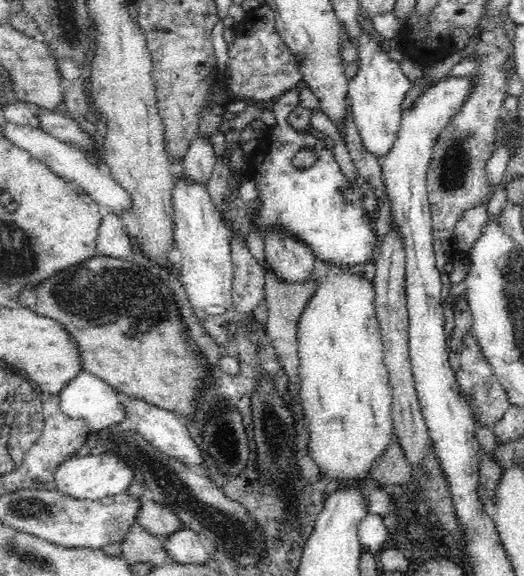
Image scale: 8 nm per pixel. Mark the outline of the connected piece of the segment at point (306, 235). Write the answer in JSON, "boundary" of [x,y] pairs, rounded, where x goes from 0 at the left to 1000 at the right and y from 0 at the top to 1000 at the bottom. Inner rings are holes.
{"boundary":[[[569,155],[548,158],[521,181],[527,214],[510,227],[517,247],[510,252],[498,288],[479,302],[494,332],[496,363],[487,394],[506,413],[510,396],[538,389],[546,403],[569,410],[586,429],[594,429],[603,448],[637,451],[643,458],[700,458],[725,441],[716,403],[700,382],[700,368],[712,372],[719,365],[719,335],[697,309],[685,309],[681,323],[662,319],[635,266],[609,240],[567,236],[569,227],[550,215],[553,196],[565,184],[571,184]],[[571,260],[599,260],[607,267],[599,286],[584,293],[559,288],[555,278]]]}

